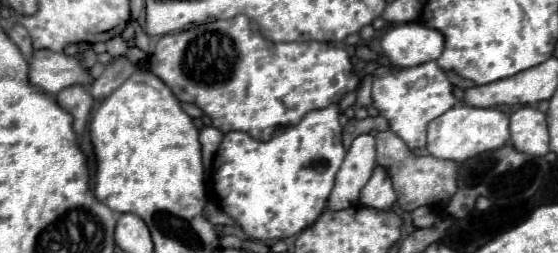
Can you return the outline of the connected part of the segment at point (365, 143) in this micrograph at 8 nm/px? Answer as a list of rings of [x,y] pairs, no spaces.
[[[359,135],[337,171],[335,187],[329,197],[329,209],[343,209],[357,203],[361,189],[375,169],[375,137]]]

